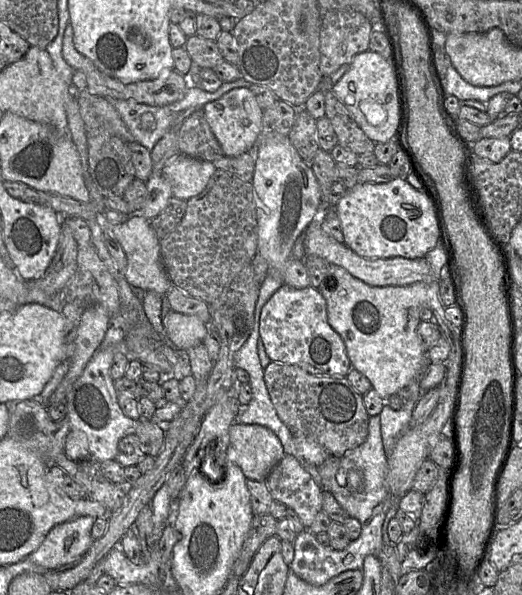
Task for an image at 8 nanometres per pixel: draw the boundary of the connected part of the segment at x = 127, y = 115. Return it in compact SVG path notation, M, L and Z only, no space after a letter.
M243 77L238 80L223 83L222 86L216 90L215 92L209 93L197 86L190 86L185 96L170 105L166 106L150 106L142 103L138 103L133 99L116 99L113 97L104 97L107 101L109 101L115 109L118 111L121 116L123 122L125 123L129 132L133 135L134 140L147 148L149 151L152 151L155 144L170 130L180 130L183 122L194 112L202 109L205 104L217 100L224 94L236 88L251 88L254 84Z

